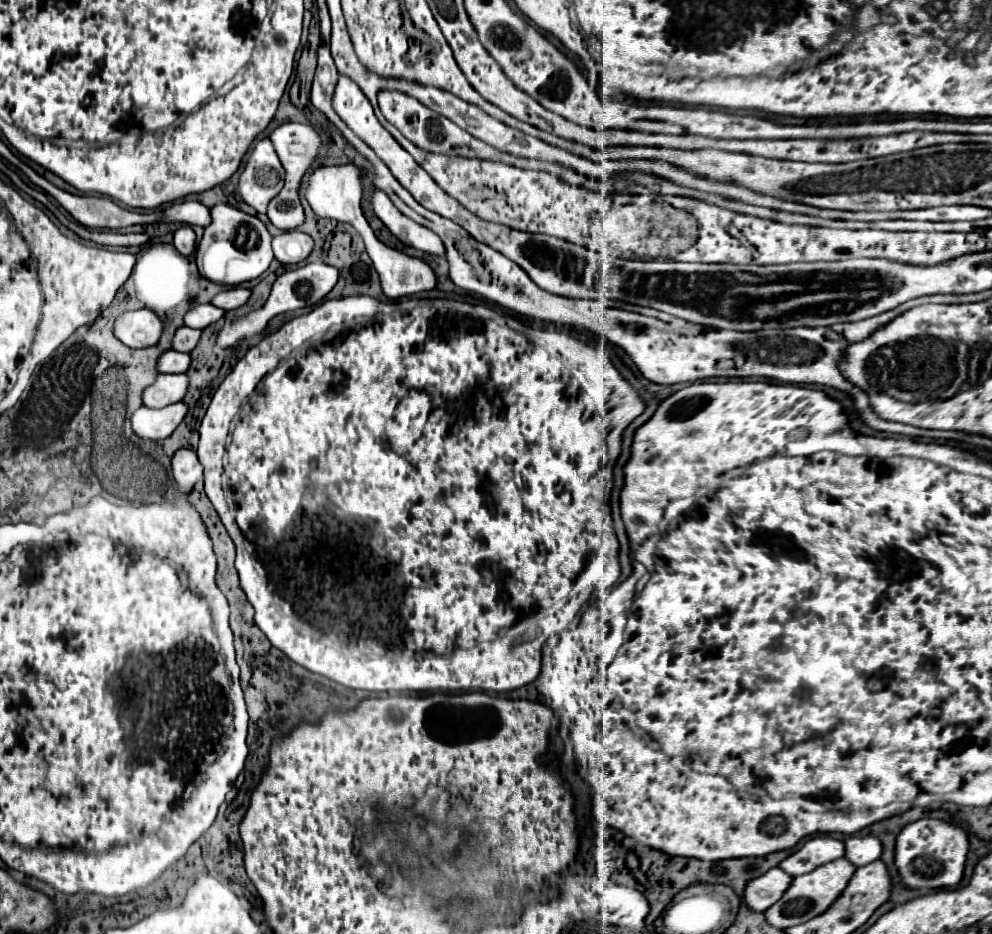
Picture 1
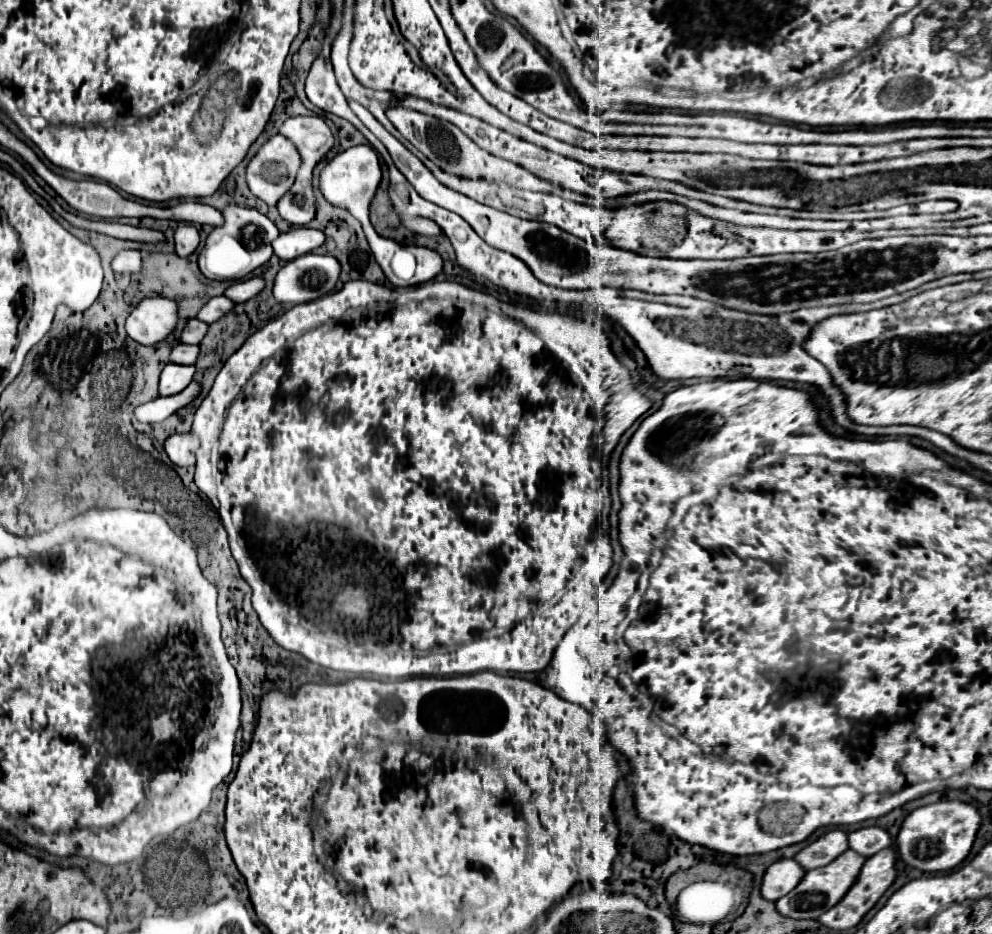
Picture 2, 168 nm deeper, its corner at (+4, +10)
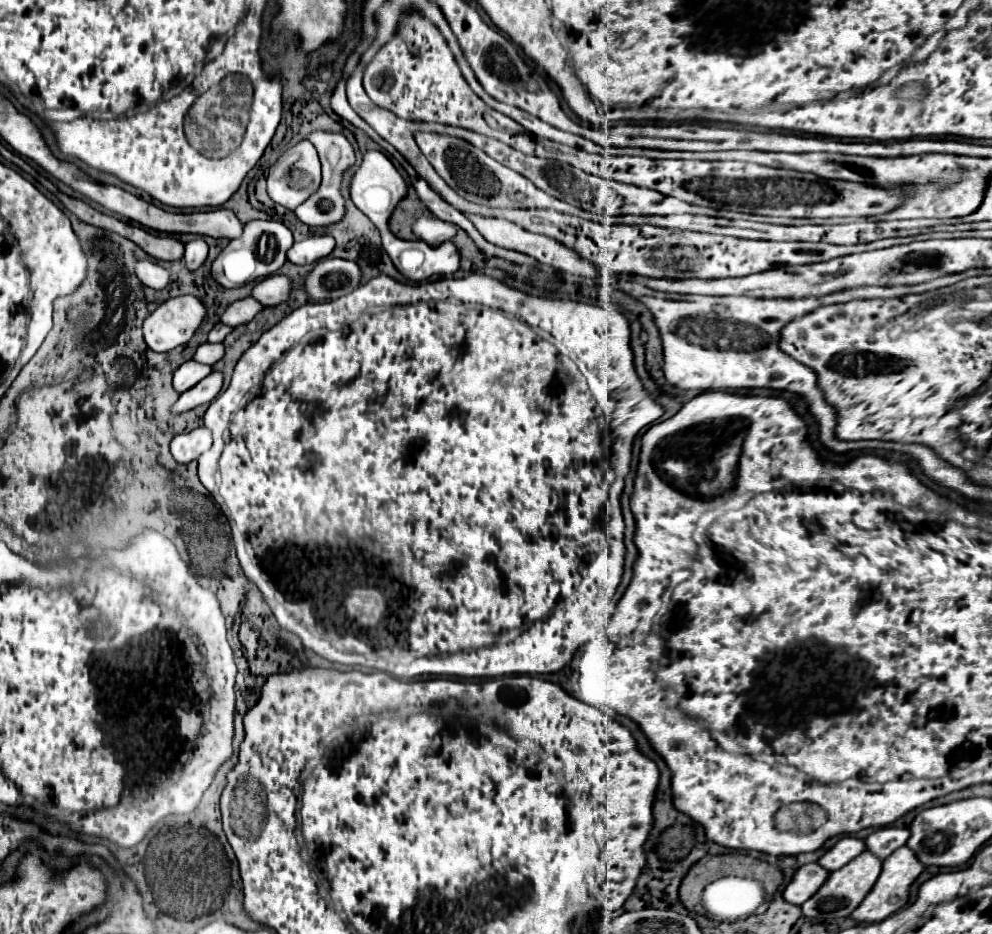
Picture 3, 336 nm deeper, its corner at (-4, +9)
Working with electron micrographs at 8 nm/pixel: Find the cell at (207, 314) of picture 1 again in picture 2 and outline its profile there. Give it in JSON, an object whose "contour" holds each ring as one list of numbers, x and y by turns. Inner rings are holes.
{"contour":[[217,296,217,298,211,298,203,308,201,308,201,312,199,312,199,320,203,320,203,322,207,322,207,324,213,324,213,322,217,322,219,318,223,318,225,314,229,314,231,310,233,310,233,306,235,306,235,302,233,300,229,300,227,296]]}

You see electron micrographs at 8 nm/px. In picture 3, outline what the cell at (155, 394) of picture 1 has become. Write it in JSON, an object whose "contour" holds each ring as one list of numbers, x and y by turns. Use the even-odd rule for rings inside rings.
{"contour":[[185,361,173,375,173,389,177,393,185,393,187,389,195,387,201,379,205,379,211,373,209,365,201,365,195,361]]}

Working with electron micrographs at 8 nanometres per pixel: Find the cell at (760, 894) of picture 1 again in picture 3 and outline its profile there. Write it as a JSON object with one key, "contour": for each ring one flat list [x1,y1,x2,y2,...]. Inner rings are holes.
{"contour":[[807,863,807,865,799,867,795,871,793,879,789,881,789,885,785,887,783,899,793,905,805,903,823,885,827,875,829,875,829,871,817,863]]}

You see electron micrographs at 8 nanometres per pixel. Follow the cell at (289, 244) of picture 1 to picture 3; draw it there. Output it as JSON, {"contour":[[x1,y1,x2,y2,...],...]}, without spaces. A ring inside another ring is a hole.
{"contour":[[329,235,307,237,299,243,293,243,293,247,287,251,287,259,295,265,309,265,327,257,333,251,333,247,335,247,335,241]]}

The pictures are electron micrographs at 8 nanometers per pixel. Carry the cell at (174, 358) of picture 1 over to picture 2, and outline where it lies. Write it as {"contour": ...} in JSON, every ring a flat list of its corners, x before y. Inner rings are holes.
{"contour":[[179,344,171,352,171,362,175,362,175,364,195,364,197,358,199,358,199,346]]}

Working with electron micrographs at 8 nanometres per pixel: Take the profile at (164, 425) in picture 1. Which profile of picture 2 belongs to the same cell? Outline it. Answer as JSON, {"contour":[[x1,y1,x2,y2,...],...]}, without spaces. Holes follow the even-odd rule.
{"contour":[[193,382,189,384,189,388,185,388,185,392,179,392,177,396,159,396,155,398,153,402,147,402,147,404,141,404,137,410,135,410,135,418,141,420,141,422,163,422,165,418,169,418,171,414,175,414,179,408,185,408,187,404,191,404,201,392,201,384,199,382]]}

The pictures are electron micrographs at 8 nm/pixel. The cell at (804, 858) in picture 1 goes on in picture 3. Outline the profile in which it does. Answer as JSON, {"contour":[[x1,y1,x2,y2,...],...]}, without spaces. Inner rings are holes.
{"contour":[[845,835,817,863,821,867,825,867,827,871,835,871,835,869,841,869,843,865,847,865,851,859,855,859,863,851,865,851,865,843,861,839]]}

